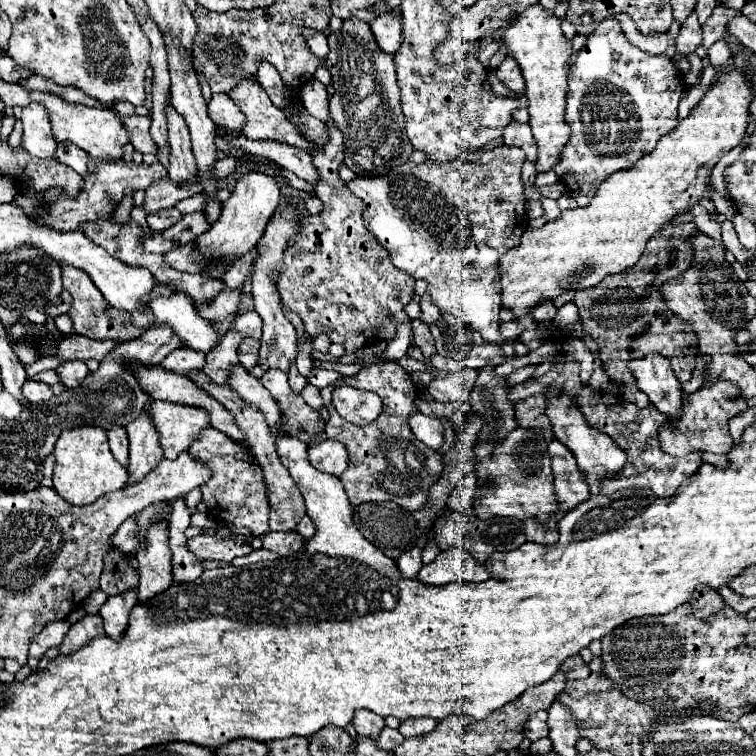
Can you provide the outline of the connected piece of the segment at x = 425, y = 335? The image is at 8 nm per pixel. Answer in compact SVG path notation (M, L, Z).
M414 319L412 327L414 327L414 343L420 347L420 351L426 359L432 357L436 353L436 347L434 347L434 339L430 335L430 329L420 319Z

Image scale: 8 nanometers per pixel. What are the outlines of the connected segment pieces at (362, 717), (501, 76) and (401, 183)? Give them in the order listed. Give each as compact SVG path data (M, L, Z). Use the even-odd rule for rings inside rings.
M356 711L352 723L354 723L356 733L360 737L370 737L370 739L378 739L380 731L386 727L384 719L376 713L370 713L370 711Z
M506 57L506 61L496 69L496 77L512 91L524 91L524 79L522 79L520 67L512 57Z
M498 145L492 151L478 153L470 161L446 161L446 163L414 163L406 161L396 167L388 177L364 179L356 177L348 183L350 191L358 195L364 205L364 221L370 233L390 251L390 261L412 275L414 279L424 279L428 283L428 293L442 313L452 313L484 339L502 345L500 337L500 277L498 277L498 259L516 243L526 231L526 197L524 185L520 179L522 163L526 161L524 151L518 147Z

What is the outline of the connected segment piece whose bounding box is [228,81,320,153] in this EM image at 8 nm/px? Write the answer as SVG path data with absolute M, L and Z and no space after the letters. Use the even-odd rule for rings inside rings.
M242 81L232 93L228 93L232 97L232 101L240 107L240 111L246 115L246 127L244 127L244 135L248 139L272 139L272 141L280 141L280 143L286 143L286 145L294 145L294 147L300 147L308 153L316 153L320 151L318 145L310 143L306 137L300 135L300 131L296 129L296 125L292 125L288 121L288 117L278 109L274 107L274 103L270 103L270 97L266 95L266 91L260 87L260 83L256 81Z

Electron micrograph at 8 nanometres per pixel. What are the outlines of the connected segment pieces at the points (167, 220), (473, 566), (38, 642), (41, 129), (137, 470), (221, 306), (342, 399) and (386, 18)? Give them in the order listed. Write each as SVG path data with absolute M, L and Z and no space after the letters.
M172 207L172 209L162 209L162 211L158 211L158 213L148 215L148 217L146 217L146 223L148 223L148 227L150 227L152 231L164 231L164 229L172 227L174 223L178 223L180 217L182 217L180 211L178 211L176 207Z
M460 547L440 551L436 559L428 565L422 565L420 573L416 575L416 579L426 585L444 585L454 581L480 583L486 581L488 577L490 575L486 573L486 567Z
M52 621L48 623L48 627L44 627L30 643L30 653L28 653L28 665L32 671L38 669L40 657L50 649L50 647L58 647L64 639L64 635L68 633L70 623L68 621Z
M32 103L22 111L22 147L34 157L52 157L56 151L56 141L52 137L52 127L48 115L40 103Z
M144 411L136 421L132 421L128 427L128 439L130 439L130 457L128 457L128 481L126 485L138 483L144 479L162 459L162 447L158 441L158 433L152 425L152 419L148 411Z
M226 287L216 295L216 299L212 299L212 303L196 303L196 307L200 307L200 315L204 315L204 319L212 319L212 323L220 323L232 313L236 313L240 305L240 297L242 297L242 289Z
M348 385L334 389L332 403L346 421L362 427L372 423L382 411L382 399L376 393L352 389Z
M390 13L380 15L370 23L370 29L374 33L376 43L380 45L380 51L388 55L396 55L402 39L402 21L398 17L392 17Z

